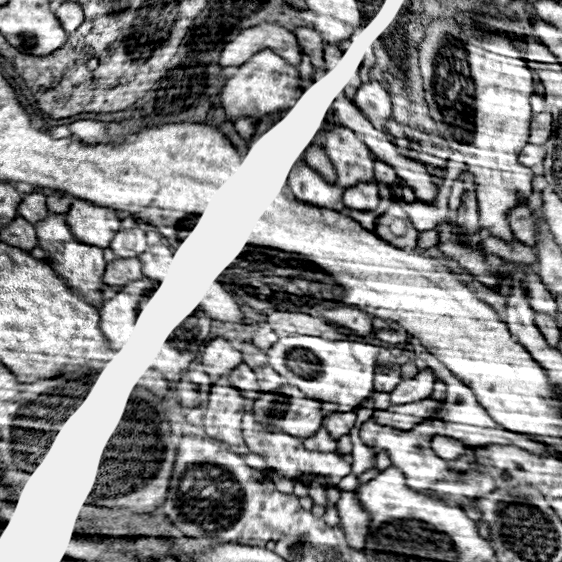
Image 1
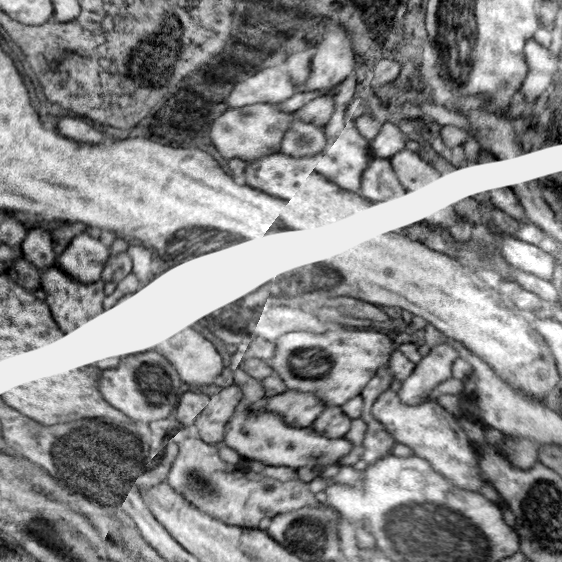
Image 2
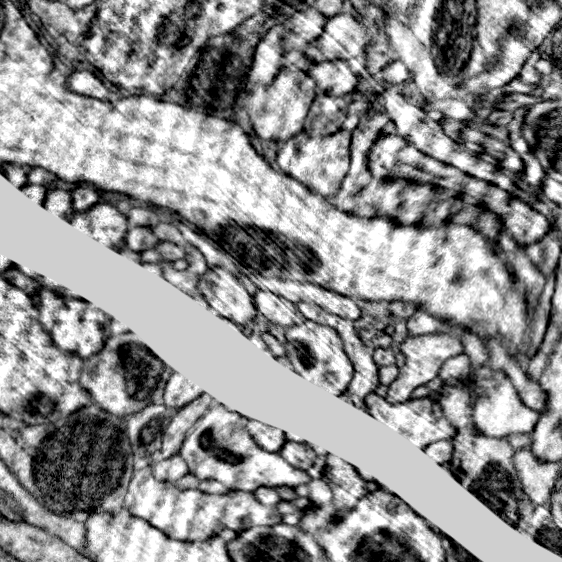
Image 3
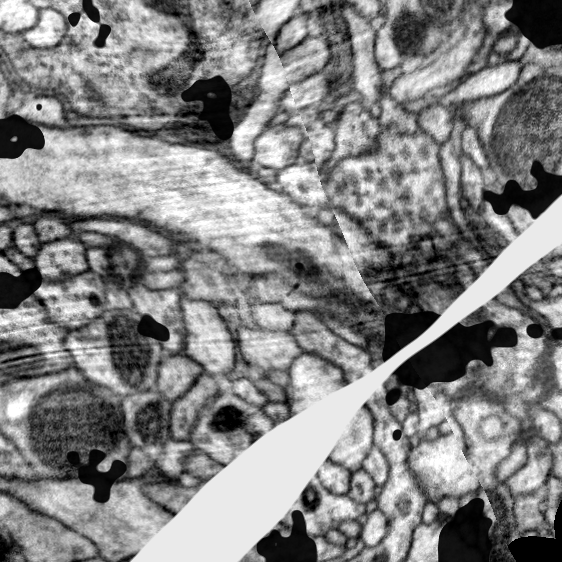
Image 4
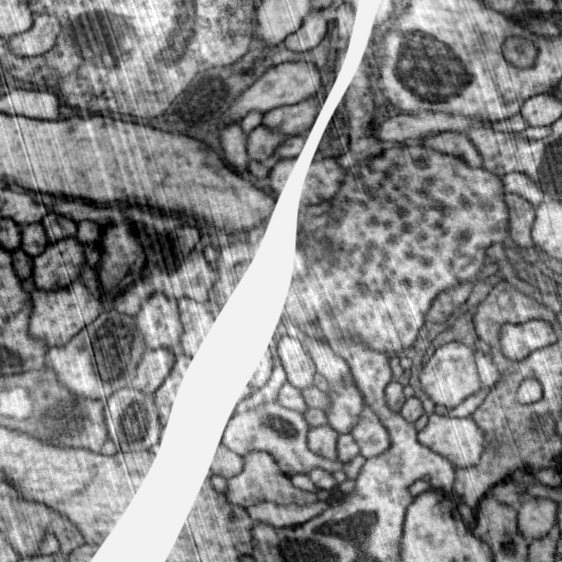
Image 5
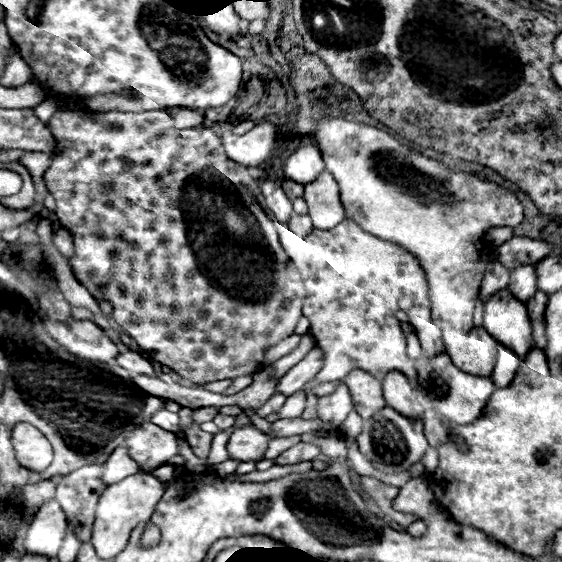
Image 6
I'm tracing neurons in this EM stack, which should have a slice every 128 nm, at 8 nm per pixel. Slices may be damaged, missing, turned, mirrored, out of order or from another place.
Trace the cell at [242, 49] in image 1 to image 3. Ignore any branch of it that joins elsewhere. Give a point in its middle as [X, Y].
[304, 27]

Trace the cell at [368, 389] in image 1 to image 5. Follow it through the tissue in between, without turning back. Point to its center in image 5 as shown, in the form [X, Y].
[348, 403]

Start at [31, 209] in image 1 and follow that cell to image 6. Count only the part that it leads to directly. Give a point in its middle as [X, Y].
[522, 282]

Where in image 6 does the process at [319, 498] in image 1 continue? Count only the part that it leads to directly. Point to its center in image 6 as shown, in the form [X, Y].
[126, 503]

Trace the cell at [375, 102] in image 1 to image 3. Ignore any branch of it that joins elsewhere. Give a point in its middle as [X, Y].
[394, 74]

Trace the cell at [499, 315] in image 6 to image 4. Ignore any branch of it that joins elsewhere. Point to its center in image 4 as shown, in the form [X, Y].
[61, 259]

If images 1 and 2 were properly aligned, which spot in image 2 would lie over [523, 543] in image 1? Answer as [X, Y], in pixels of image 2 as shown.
[548, 530]

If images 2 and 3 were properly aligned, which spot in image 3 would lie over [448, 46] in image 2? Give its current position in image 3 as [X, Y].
[448, 65]

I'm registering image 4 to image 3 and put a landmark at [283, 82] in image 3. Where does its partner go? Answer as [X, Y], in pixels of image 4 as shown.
[277, 122]

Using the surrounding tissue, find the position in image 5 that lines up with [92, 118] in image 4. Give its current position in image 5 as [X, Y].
[91, 109]

